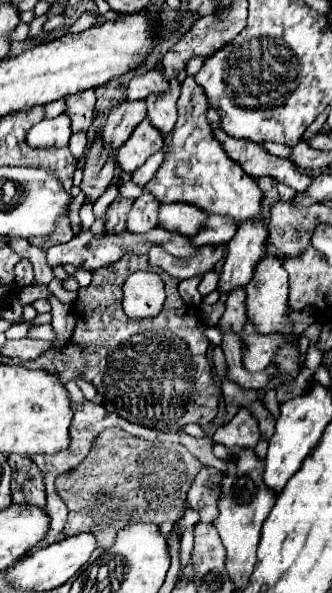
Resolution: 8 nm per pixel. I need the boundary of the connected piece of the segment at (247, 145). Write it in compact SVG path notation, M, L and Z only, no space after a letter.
M218 128L214 136L222 142L226 154L234 158L244 168L244 172L248 172L254 178L272 176L274 180L292 186L298 192L304 192L312 182L310 176L302 174L288 158L272 156L260 142L256 144L252 140L228 136L222 128Z

